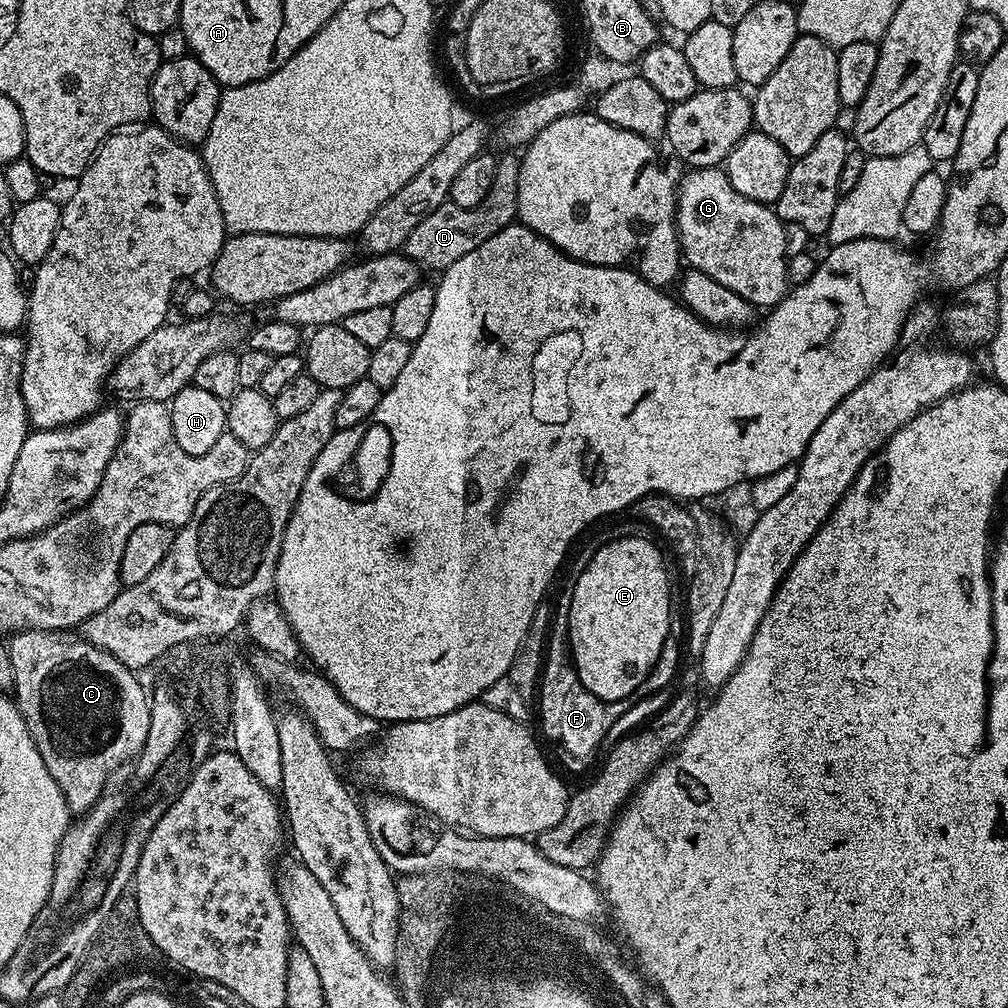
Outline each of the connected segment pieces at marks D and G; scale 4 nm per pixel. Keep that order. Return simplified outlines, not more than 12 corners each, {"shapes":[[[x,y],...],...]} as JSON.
{"shapes":[[[500,156],[478,206],[451,202],[411,230],[403,255],[443,270],[517,219],[520,161]],[[727,171],[678,184],[683,259],[757,309],[790,291],[784,221]]]}

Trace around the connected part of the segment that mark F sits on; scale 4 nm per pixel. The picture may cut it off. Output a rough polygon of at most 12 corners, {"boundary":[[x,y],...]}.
{"boundary":[[556,600],[538,701],[544,732],[580,772],[624,712],[582,686]]}

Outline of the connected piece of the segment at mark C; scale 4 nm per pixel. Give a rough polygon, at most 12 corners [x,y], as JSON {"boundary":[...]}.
{"boundary":[[29,628],[14,699],[69,813],[142,750],[133,669]]}

